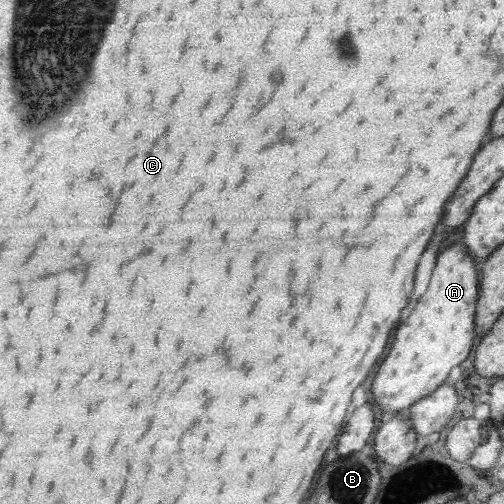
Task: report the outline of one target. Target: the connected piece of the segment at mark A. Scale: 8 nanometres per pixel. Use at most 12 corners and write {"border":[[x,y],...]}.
{"border":[[437,256],[370,392],[405,411],[469,356],[478,270]]}

